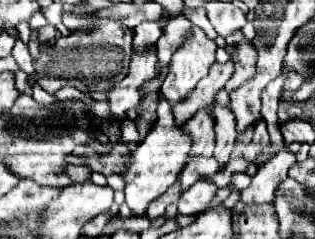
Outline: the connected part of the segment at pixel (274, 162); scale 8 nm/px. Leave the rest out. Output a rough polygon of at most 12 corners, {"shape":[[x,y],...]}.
{"shape":[[281,150],[261,164],[251,186],[241,192],[245,204],[273,202],[287,178],[295,154]]}

